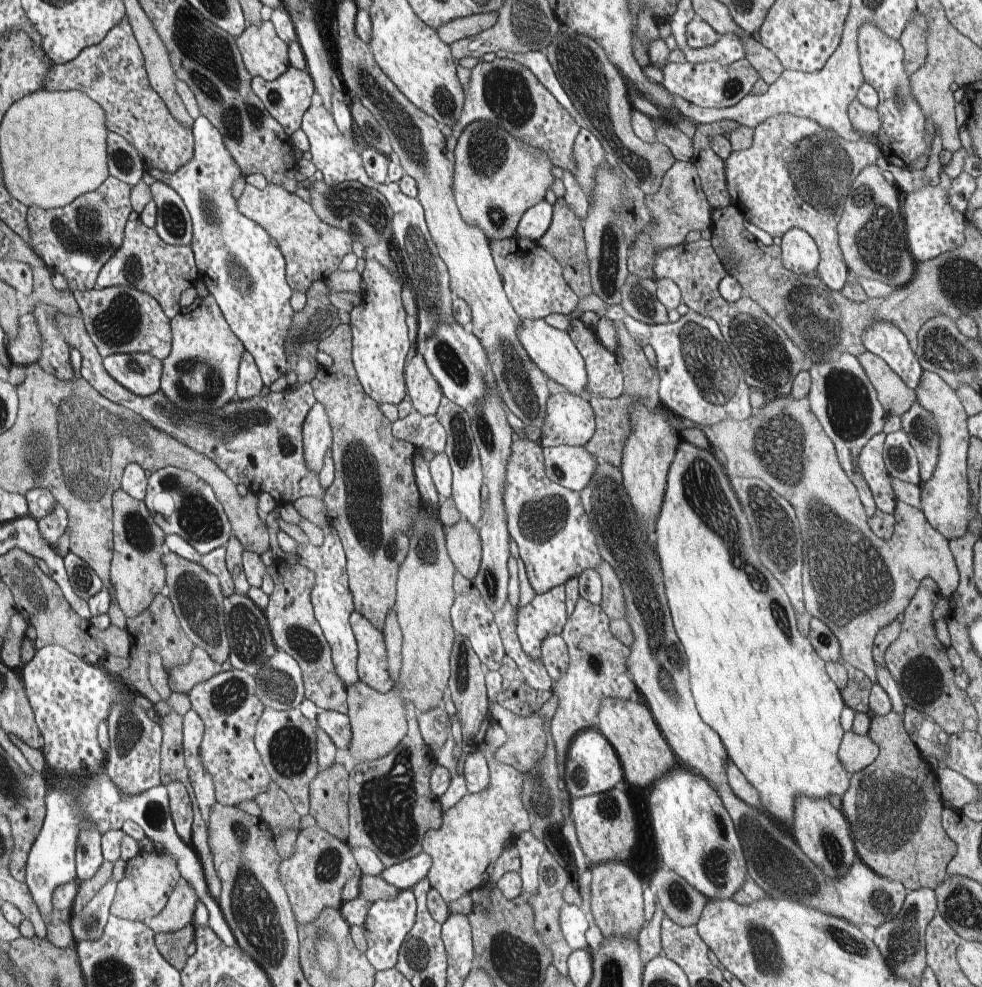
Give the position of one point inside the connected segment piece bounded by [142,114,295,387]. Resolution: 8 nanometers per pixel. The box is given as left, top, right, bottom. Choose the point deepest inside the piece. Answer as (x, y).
(244, 270)

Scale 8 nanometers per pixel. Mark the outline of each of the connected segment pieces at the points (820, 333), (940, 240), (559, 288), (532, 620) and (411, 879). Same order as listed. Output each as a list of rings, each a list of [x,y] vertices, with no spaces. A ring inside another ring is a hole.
[[[732,204],[711,210],[710,243],[725,266],[727,275],[738,280],[744,296],[758,300],[762,308],[770,308],[774,318],[786,324],[786,332],[790,332],[794,340],[802,340],[796,344],[808,354],[812,362],[826,360],[836,348],[840,332],[840,292],[828,288],[818,275],[797,275],[789,271],[781,261],[781,246],[753,240],[745,229],[744,220],[743,214]],[[729,255],[737,257],[737,264]]]
[[[942,175],[937,186],[932,187],[927,183],[918,192],[902,198],[906,242],[916,262],[928,262],[942,253],[953,251],[965,241],[966,213],[951,207],[951,184],[952,180]]]
[[[514,234],[492,242],[492,253],[504,281],[505,292],[522,320],[574,312],[579,296],[568,286],[569,278],[559,260],[537,241]]]
[[[558,585],[546,594],[537,594],[529,605],[518,609],[517,635],[524,652],[532,660],[542,662],[542,652],[540,651],[542,640],[548,635],[561,634],[568,624],[567,596],[566,588],[563,585]]]
[[[422,851],[421,855],[413,856],[412,859],[385,868],[380,877],[401,891],[411,889],[427,876],[432,867],[432,857]]]

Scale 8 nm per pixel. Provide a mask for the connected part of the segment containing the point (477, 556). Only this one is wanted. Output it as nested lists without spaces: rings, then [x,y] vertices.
[[[461,518],[456,524],[446,527],[446,544],[449,548],[449,556],[454,561],[456,572],[472,581],[480,570],[483,553],[479,526],[475,527],[471,522]]]

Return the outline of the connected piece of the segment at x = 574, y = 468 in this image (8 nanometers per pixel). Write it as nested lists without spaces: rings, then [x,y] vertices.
[[[560,445],[543,448],[545,472],[550,480],[567,489],[582,492],[594,478],[599,458],[586,447]]]

